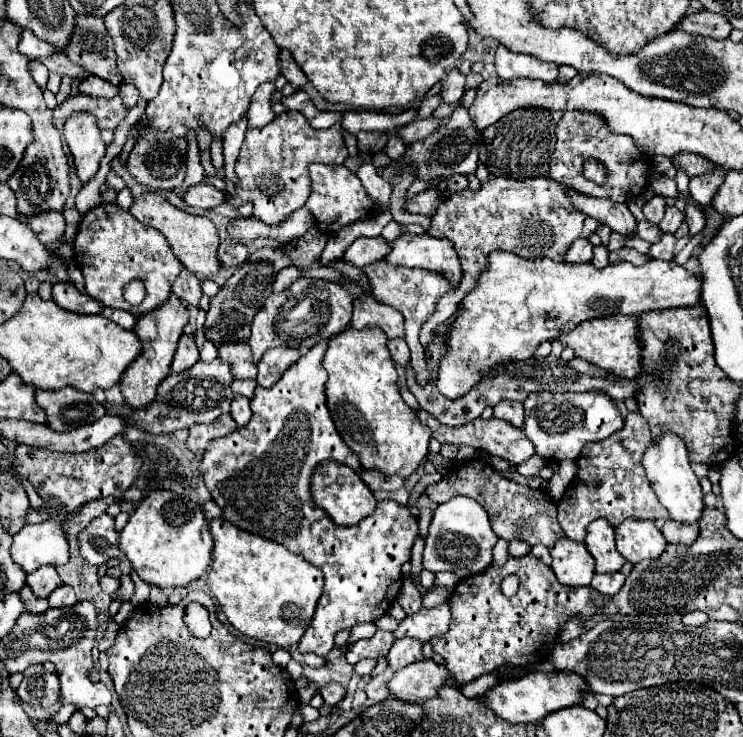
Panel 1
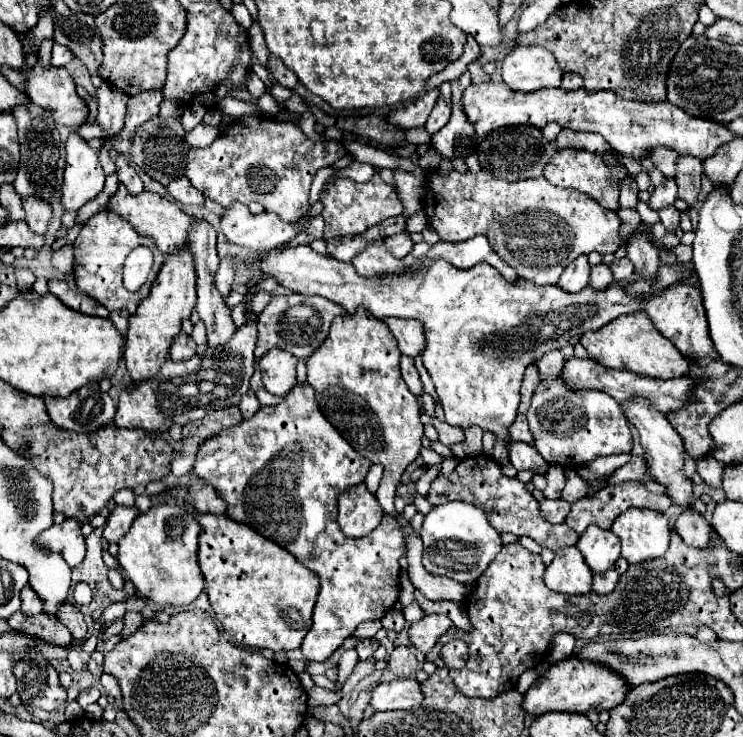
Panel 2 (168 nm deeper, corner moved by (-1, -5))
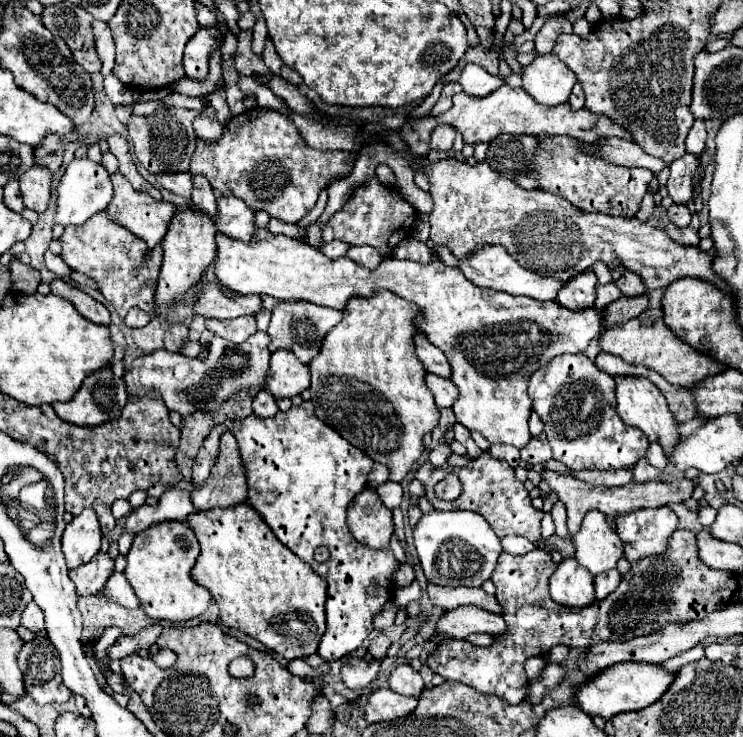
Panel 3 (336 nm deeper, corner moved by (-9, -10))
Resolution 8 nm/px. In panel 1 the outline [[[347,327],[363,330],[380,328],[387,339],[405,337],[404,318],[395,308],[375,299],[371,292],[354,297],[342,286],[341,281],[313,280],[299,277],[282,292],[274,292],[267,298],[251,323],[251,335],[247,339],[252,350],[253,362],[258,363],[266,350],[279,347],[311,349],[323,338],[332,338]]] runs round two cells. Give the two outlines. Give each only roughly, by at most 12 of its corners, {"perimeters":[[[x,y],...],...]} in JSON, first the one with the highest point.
{"perimeters":[[[299,277],[252,319],[253,362],[350,327],[341,281]],[[371,292],[354,297],[350,327],[405,337],[401,313]]]}

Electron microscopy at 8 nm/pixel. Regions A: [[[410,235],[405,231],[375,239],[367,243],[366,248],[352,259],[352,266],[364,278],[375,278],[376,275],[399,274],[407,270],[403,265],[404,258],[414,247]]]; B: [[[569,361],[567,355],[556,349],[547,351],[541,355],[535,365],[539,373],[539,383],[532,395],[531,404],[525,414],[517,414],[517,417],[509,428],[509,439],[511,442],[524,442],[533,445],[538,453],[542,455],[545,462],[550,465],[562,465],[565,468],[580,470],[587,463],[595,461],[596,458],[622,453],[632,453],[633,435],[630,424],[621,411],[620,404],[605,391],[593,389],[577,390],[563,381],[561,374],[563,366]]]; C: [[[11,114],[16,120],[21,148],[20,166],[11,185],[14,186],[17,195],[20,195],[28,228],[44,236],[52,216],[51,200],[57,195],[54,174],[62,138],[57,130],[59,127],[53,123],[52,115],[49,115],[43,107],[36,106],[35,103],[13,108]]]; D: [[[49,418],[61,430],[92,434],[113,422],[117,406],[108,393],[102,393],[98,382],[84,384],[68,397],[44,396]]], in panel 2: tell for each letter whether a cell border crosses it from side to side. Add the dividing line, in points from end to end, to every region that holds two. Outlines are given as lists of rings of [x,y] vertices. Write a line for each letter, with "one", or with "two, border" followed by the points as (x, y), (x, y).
A: two, border (383, 238), (384, 246), (389, 252), (402, 260)
B: two, border (526, 415), (529, 430), (533, 444)
C: two, border (21, 198), (40, 197), (50, 202)
D: one

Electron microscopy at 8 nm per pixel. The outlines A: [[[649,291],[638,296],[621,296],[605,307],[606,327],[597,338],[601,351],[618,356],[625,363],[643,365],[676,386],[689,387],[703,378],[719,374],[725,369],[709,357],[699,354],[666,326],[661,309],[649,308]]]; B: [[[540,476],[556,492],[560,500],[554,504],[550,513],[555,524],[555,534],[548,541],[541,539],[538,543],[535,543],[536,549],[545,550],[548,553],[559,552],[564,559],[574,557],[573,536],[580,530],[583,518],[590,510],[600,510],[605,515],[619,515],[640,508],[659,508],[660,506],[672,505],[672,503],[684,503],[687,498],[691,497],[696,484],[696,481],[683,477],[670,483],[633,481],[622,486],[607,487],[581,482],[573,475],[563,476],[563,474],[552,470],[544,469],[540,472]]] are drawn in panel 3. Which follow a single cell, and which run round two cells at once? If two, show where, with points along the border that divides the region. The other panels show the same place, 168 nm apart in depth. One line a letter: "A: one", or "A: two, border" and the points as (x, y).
A: two, border (648, 308), (630, 319), (606, 326)
B: two, border (560, 499), (567, 512), (567, 536), (561, 537), (555, 534)

